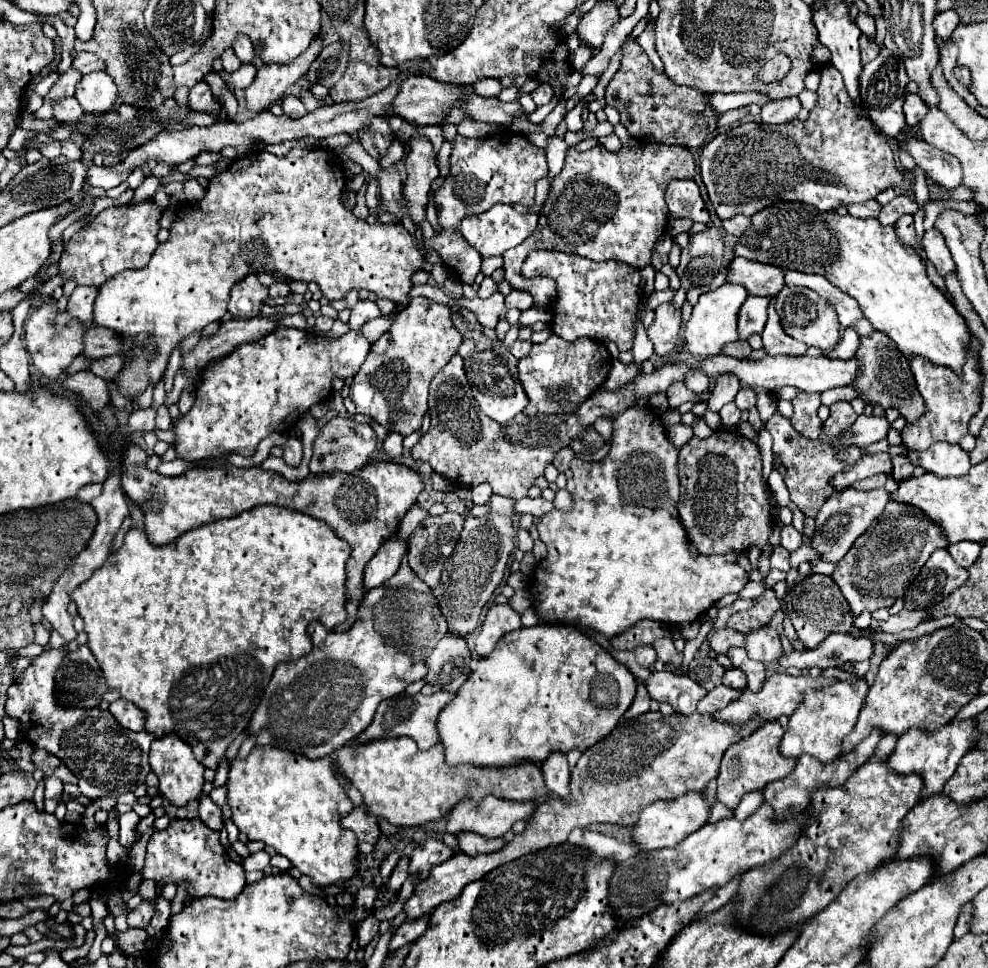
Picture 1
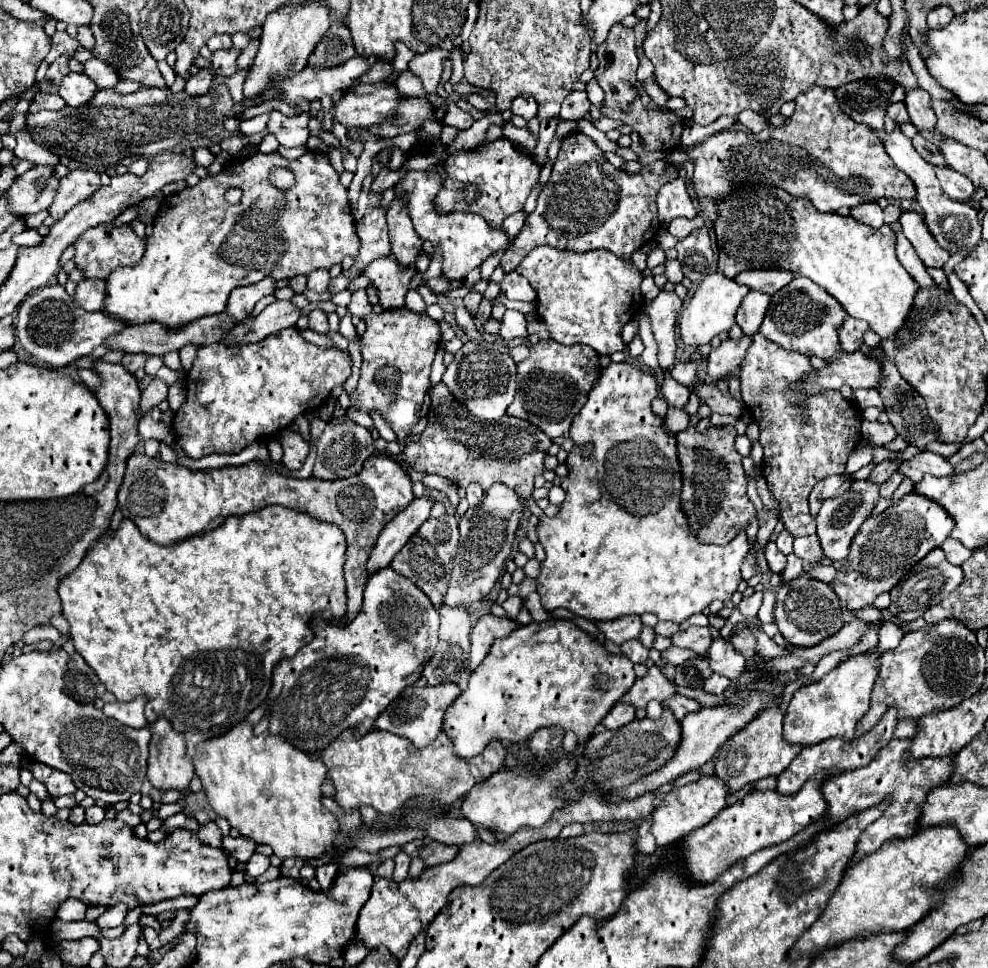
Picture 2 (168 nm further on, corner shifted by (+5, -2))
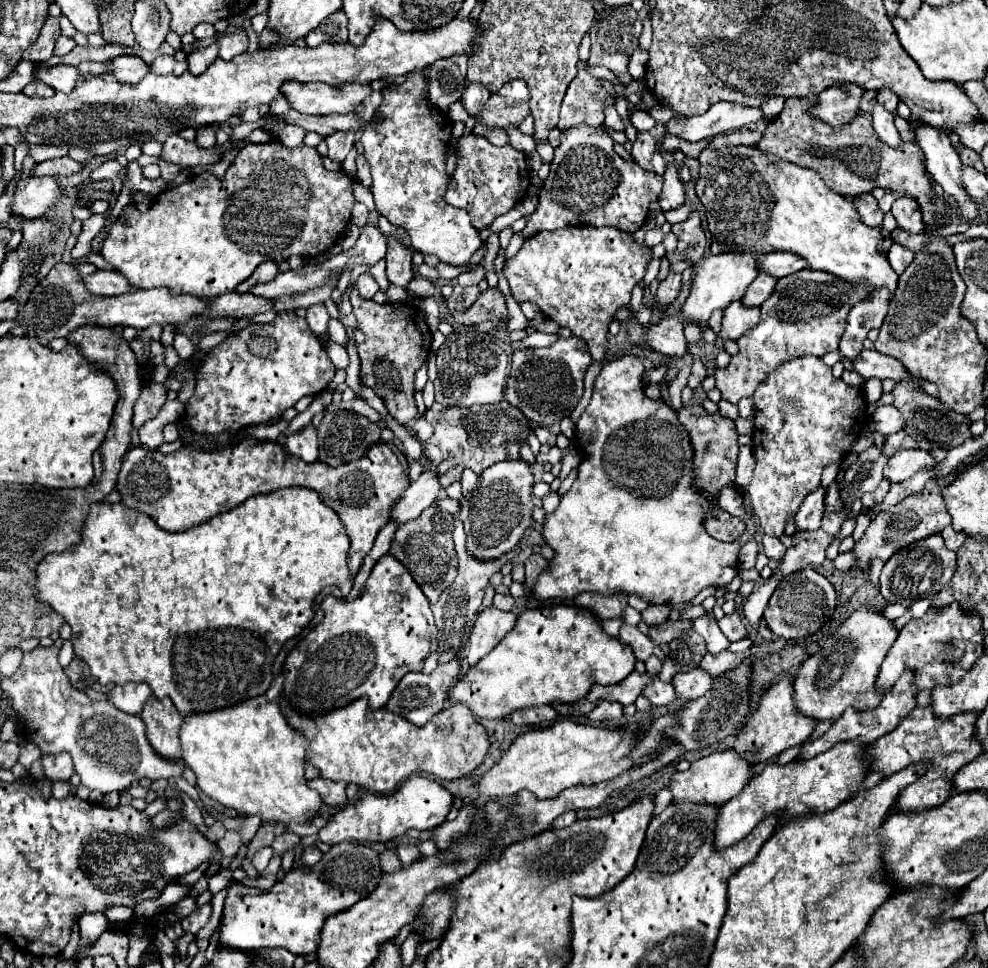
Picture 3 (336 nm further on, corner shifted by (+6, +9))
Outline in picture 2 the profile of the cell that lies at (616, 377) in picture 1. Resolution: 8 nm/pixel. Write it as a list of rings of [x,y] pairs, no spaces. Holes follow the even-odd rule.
[[[611,363],[607,369],[601,371],[599,381],[595,383],[595,387],[589,391],[587,403],[583,405],[583,409],[579,411],[577,417],[573,417],[571,423],[571,439],[575,445],[593,445],[591,455],[581,455],[581,447],[573,447],[573,451],[567,457],[567,467],[569,467],[569,489],[567,489],[567,499],[561,503],[559,513],[555,517],[541,517],[539,519],[539,527],[537,527],[537,535],[539,535],[539,543],[543,545],[547,559],[541,563],[541,575],[537,577],[537,593],[541,595],[541,605],[545,611],[553,611],[557,607],[565,607],[569,611],[573,611],[575,615],[581,615],[589,621],[611,621],[615,617],[621,615],[643,615],[643,613],[653,613],[659,617],[659,621],[673,621],[673,623],[683,623],[685,619],[689,619],[695,613],[701,613],[705,607],[711,605],[711,601],[721,599],[721,601],[729,601],[731,595],[737,591],[737,585],[741,581],[741,563],[749,551],[749,541],[743,535],[743,541],[733,539],[731,545],[725,547],[717,547],[717,545],[701,545],[697,541],[697,537],[691,533],[689,523],[685,513],[681,511],[681,465],[677,459],[677,439],[671,431],[665,429],[665,419],[655,415],[651,411],[651,401],[659,395],[657,389],[657,381],[651,373],[645,373],[629,363]]]

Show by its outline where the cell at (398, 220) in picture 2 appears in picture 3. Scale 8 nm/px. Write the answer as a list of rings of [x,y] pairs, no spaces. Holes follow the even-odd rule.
[[[388,236],[388,254],[386,254],[386,276],[392,284],[406,286],[412,278],[412,248],[404,246],[396,236]]]

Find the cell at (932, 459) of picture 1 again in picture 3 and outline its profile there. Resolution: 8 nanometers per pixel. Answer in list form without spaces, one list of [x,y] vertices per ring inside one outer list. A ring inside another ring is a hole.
[[[910,448],[910,450],[898,450],[886,464],[884,468],[884,478],[890,482],[904,482],[912,478],[920,468],[924,466],[936,466],[936,458],[920,448]]]

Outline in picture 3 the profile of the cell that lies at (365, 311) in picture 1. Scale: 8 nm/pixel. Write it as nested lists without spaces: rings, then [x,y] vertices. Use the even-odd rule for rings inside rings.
[[[364,272],[364,274],[356,280],[356,288],[358,288],[358,292],[360,292],[362,298],[372,298],[372,296],[380,290],[378,284],[376,284],[376,280],[374,280],[368,272]]]

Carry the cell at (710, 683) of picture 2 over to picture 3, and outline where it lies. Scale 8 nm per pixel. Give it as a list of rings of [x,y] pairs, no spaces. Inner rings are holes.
[[[696,668],[684,674],[676,674],[672,684],[676,686],[676,690],[680,690],[682,700],[696,700],[712,688],[712,676],[706,670]]]

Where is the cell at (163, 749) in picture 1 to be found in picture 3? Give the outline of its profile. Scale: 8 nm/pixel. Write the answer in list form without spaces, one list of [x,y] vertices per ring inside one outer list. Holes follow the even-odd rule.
[[[150,696],[140,718],[146,724],[146,736],[150,746],[162,756],[180,760],[182,748],[180,748],[180,726],[184,718],[180,712],[176,712],[176,706],[168,702],[168,698],[158,700],[156,696]]]

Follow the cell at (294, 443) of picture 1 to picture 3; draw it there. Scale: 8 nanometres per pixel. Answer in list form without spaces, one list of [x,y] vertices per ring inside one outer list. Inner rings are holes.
[[[308,424],[300,432],[294,432],[286,438],[286,450],[288,454],[302,458],[304,462],[316,462],[318,456],[306,456],[306,454],[318,454],[318,440],[316,440],[316,428]]]

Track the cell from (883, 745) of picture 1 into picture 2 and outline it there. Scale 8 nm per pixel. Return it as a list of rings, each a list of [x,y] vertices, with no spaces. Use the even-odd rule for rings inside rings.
[[[907,718],[899,721],[894,729],[894,738],[911,738],[915,734],[917,722],[910,719],[911,718]]]

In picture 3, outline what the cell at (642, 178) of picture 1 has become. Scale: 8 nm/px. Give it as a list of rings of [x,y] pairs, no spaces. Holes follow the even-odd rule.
[[[578,124],[574,128],[568,128],[560,134],[560,146],[554,150],[554,160],[550,166],[550,174],[542,184],[542,190],[538,194],[538,206],[530,214],[526,228],[522,230],[524,238],[534,236],[540,230],[558,230],[564,226],[614,226],[622,232],[636,232],[644,226],[650,204],[656,202],[660,190],[662,190],[662,176],[656,172],[642,170],[638,164],[622,160],[614,152],[614,140],[606,134],[604,126],[588,126],[588,124]]]

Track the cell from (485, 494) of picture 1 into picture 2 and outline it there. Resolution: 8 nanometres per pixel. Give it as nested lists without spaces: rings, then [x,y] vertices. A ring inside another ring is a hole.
[[[473,483],[473,485],[469,485],[467,489],[465,489],[465,497],[467,497],[467,501],[469,501],[469,505],[471,507],[475,507],[481,499],[483,499],[483,489],[477,485],[477,483]]]

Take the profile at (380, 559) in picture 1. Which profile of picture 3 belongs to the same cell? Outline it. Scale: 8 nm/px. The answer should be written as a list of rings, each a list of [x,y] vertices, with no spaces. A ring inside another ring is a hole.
[[[424,470],[416,482],[410,482],[406,492],[394,504],[392,520],[400,526],[408,520],[418,518],[418,514],[438,498],[438,490],[440,490],[438,472]]]

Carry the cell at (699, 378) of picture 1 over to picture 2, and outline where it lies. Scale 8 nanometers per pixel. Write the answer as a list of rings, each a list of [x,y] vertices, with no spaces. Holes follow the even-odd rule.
[[[689,361],[689,363],[675,363],[671,367],[671,377],[681,383],[681,385],[689,385],[695,379],[695,371],[697,371],[697,363]]]

